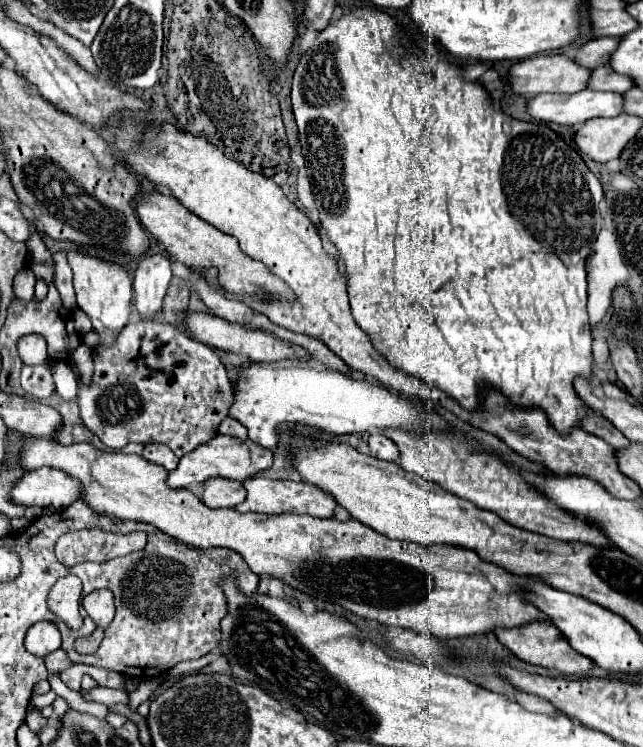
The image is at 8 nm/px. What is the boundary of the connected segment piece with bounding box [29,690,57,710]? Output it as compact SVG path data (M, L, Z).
M51 690L51 692L47 692L47 694L43 694L43 696L31 696L31 700L29 700L29 706L33 706L35 710L41 710L41 708L45 708L45 706L49 706L53 700L57 698L57 694Z

